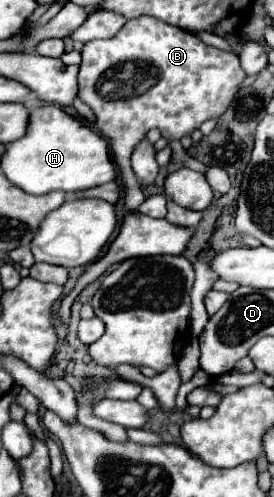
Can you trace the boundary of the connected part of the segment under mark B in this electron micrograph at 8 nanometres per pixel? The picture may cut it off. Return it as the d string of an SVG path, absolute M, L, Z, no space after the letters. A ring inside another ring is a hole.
M154 16L128 20L114 38L86 42L80 54L82 54L82 62L78 72L78 98L94 110L98 118L96 128L102 132L106 140L110 140L114 164L124 191L125 209L137 210L145 200L145 195L131 168L130 154L134 146L152 128L160 128L162 138L172 142L192 134L196 128L200 128L202 122L220 118L234 100L236 92L240 90L242 84L240 60L234 52L222 52L214 46L208 46L196 34L184 32Z

